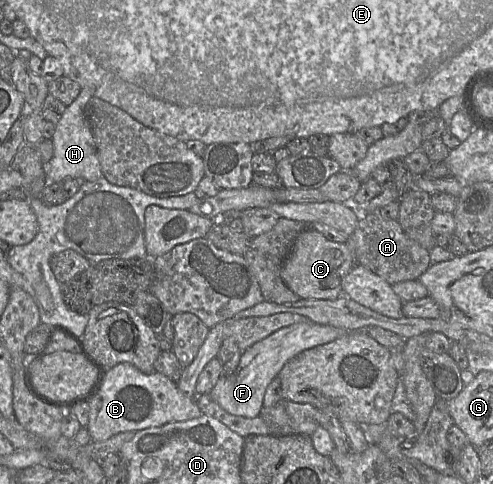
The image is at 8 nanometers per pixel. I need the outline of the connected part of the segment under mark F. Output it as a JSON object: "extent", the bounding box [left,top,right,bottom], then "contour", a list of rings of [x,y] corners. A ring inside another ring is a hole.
{"extent":[208,322,346,418],"contour":[[[314,322],[296,323],[281,328],[243,351],[237,369],[232,374],[222,374],[208,395],[232,415],[255,418],[260,415],[263,407],[266,388],[278,377],[289,360],[305,350],[330,343],[346,333],[343,329]]]}

